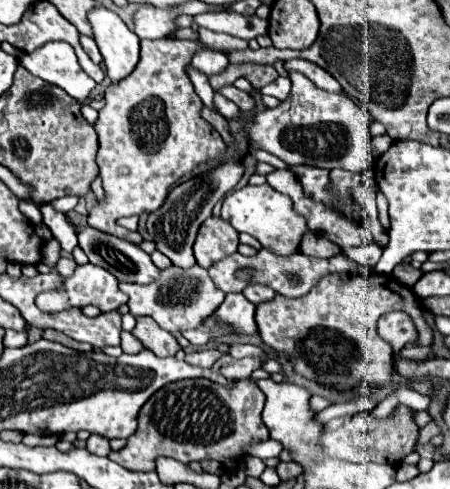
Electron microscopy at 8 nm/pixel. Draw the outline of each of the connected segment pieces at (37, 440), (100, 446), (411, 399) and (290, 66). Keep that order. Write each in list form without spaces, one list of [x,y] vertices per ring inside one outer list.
[[[24,434],[22,443],[27,446],[55,446],[59,441],[58,435]]]
[[[98,434],[90,435],[86,443],[86,449],[90,453],[96,453],[96,455],[108,455],[112,451],[110,449],[110,441]]]
[[[401,388],[393,391],[382,403],[369,414],[374,418],[386,418],[399,405],[405,405],[415,411],[426,411],[431,398],[414,390]]]
[[[290,59],[290,61],[284,63],[284,69],[286,71],[298,71],[298,73],[306,75],[316,87],[320,87],[324,91],[344,93],[342,85],[328,71],[324,71],[322,67],[318,67],[316,63],[310,63],[310,61],[304,61],[304,59]]]

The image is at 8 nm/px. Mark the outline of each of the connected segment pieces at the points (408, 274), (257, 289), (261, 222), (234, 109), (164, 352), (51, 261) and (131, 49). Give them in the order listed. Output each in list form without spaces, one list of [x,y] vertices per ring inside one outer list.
[[[398,263],[398,265],[394,267],[392,275],[394,275],[396,279],[400,279],[400,283],[404,283],[404,285],[412,287],[412,285],[414,285],[414,283],[416,283],[416,281],[422,277],[422,271],[420,271],[420,269],[414,269],[412,265]]]
[[[248,285],[244,289],[244,295],[254,305],[260,305],[260,303],[266,303],[266,301],[274,299],[276,297],[276,291],[272,291],[270,287],[264,287],[264,285]]]
[[[268,183],[252,187],[246,185],[234,193],[230,193],[224,201],[222,201],[222,209],[220,209],[222,219],[226,219],[236,231],[240,233],[250,233],[252,237],[256,237],[264,247],[276,251],[278,255],[290,255],[292,251],[298,249],[302,235],[308,231],[304,217],[296,215],[292,211],[292,203],[288,203],[288,199],[284,199],[284,195],[280,195],[276,189],[272,189]]]
[[[214,93],[214,103],[216,103],[218,111],[220,111],[224,117],[228,117],[228,119],[238,119],[238,117],[240,117],[240,109],[238,109],[238,105],[232,103],[232,101],[228,101],[224,95]]]
[[[138,317],[136,321],[138,323],[132,333],[144,343],[146,349],[152,349],[156,355],[162,355],[162,357],[170,357],[180,351],[178,339],[166,329],[162,329],[152,317]]]
[[[50,239],[42,247],[42,263],[46,263],[50,269],[54,269],[54,265],[56,265],[58,259],[60,259],[60,243],[56,239]]]
[[[96,7],[88,19],[92,23],[94,41],[104,57],[110,81],[122,81],[140,61],[140,39],[114,11],[108,11],[106,7]]]

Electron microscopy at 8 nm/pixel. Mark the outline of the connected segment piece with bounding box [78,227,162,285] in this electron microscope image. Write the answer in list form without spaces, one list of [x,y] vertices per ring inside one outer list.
[[[86,227],[80,231],[78,235],[78,245],[82,247],[82,251],[88,255],[90,263],[94,265],[100,265],[104,269],[108,269],[118,281],[126,281],[126,283],[138,283],[138,285],[148,285],[148,283],[154,283],[162,269],[156,267],[150,259],[150,255],[146,251],[142,251],[138,245],[134,243],[128,243],[124,239],[118,239],[114,235],[108,235],[108,233],[102,233],[102,231],[96,231],[92,227]]]

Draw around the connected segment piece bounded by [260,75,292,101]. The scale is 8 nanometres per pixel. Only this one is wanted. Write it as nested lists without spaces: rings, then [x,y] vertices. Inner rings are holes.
[[[280,75],[276,81],[272,81],[272,83],[268,83],[266,87],[262,87],[260,93],[262,93],[262,95],[272,95],[272,97],[284,101],[284,99],[290,95],[290,87],[292,87],[292,85],[290,85],[290,79],[284,77],[284,75]]]

